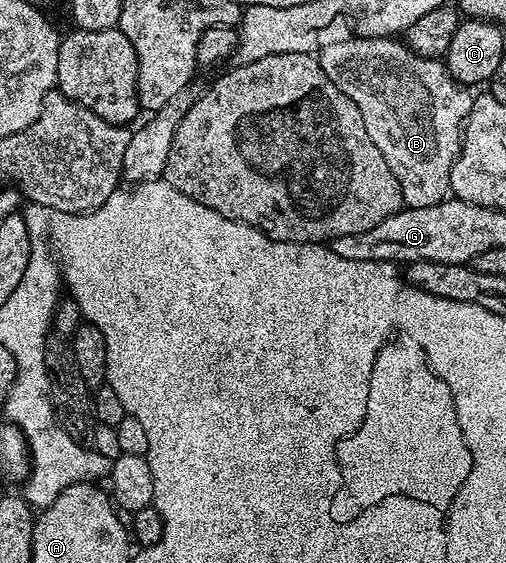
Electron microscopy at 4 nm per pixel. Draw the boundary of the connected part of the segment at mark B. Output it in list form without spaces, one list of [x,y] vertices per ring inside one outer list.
[[[351,37],[346,43],[333,43],[321,49],[318,60],[322,71],[356,104],[370,135],[370,143],[382,151],[386,167],[394,171],[407,208],[430,207],[449,196],[450,171],[460,154],[464,126],[472,110],[473,94],[448,74],[448,66],[435,57],[415,53],[403,40],[391,37]]]

